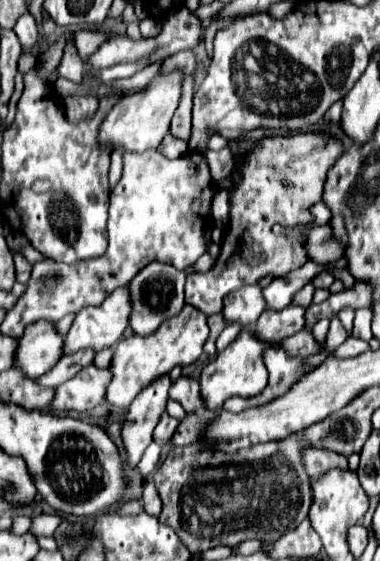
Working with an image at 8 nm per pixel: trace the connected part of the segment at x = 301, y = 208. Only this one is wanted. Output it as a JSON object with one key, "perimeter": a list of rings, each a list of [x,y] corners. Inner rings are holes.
{"perimeter":[[[329,133],[263,139],[247,159],[237,165],[237,169],[243,171],[243,181],[231,195],[231,219],[221,253],[211,271],[187,275],[185,301],[205,315],[221,313],[223,299],[231,291],[255,285],[263,275],[287,275],[309,261],[303,247],[307,237],[295,239],[271,229],[277,223],[283,227],[295,227],[307,225],[313,219],[309,207],[321,201],[327,171],[335,165],[341,153],[343,145]]]}

